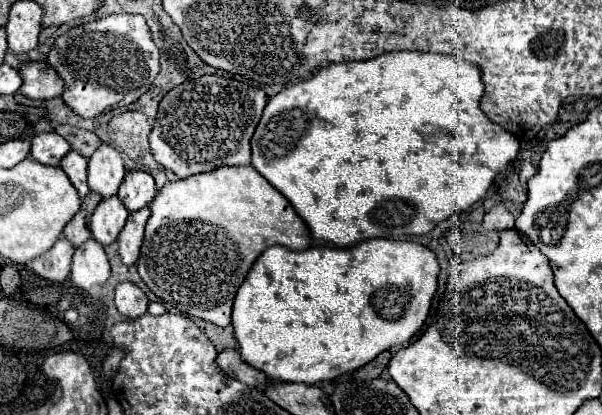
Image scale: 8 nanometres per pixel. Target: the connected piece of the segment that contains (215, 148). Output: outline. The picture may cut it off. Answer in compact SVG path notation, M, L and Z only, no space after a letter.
M205 75L205 77L199 77L197 81L185 81L185 85L173 87L159 103L155 127L149 135L151 153L159 165L173 171L179 179L213 171L223 165L249 165L251 163L249 141L261 119L265 105L267 105L267 95L263 89L251 87L231 77Z

